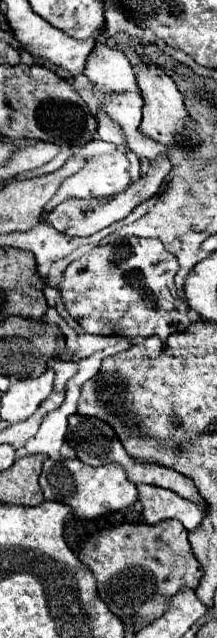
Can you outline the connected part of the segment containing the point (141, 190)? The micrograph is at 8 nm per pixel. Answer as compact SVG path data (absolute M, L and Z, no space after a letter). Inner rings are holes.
M160 156L156 158L148 172L146 174L140 174L140 178L130 184L126 190L114 194L114 196L108 196L108 198L88 198L88 200L82 200L82 198L68 198L66 202L58 204L46 218L48 222L52 222L52 226L64 234L70 234L70 236L90 236L90 234L96 234L100 232L102 228L114 224L114 222L120 222L122 218L126 218L138 204L146 202L148 198L152 198L154 194L160 192L166 176L170 172L170 158L166 156Z

